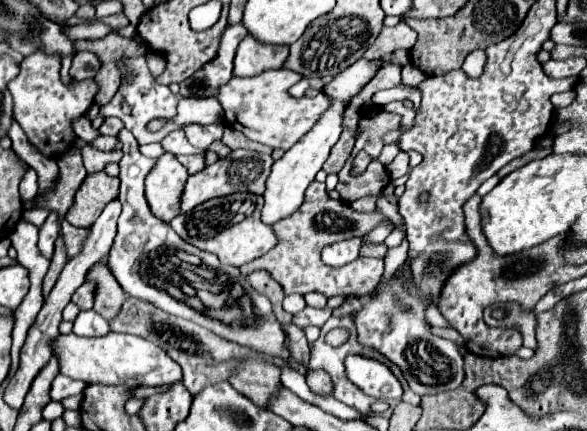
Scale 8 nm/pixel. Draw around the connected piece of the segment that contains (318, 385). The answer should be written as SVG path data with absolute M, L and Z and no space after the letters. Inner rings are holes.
M324 370L308 372L306 384L308 384L308 388L310 388L314 394L318 394L318 396L330 396L332 390L334 390L334 384L332 384L328 372L324 372Z

